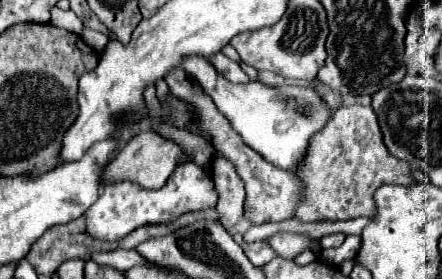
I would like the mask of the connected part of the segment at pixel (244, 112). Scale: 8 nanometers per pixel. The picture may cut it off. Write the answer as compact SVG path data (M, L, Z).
M191 57L183 63L183 69L201 83L201 87L215 99L219 111L231 121L235 131L243 135L243 141L259 151L267 161L277 165L279 169L297 171L301 161L307 155L309 139L321 131L329 117L331 109L323 101L315 83L307 87L299 85L281 85L269 87L261 81L249 81L243 85L233 85L207 63L205 57Z

